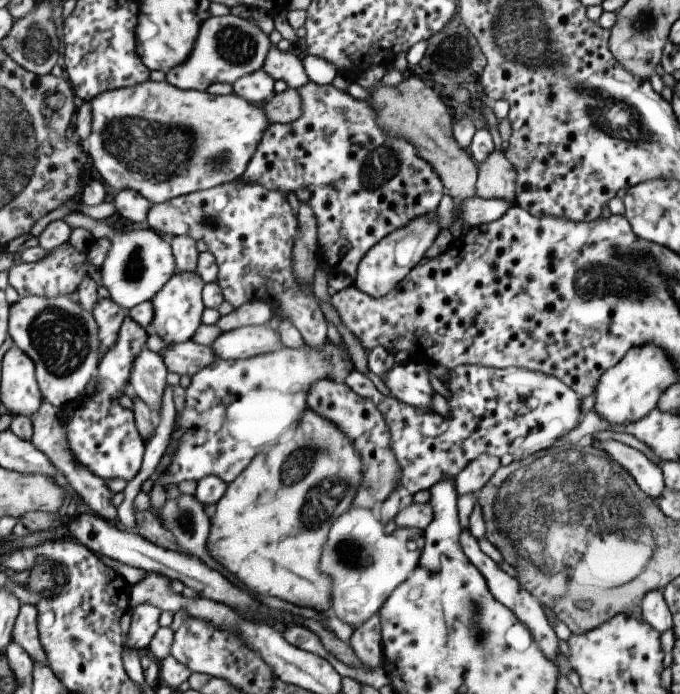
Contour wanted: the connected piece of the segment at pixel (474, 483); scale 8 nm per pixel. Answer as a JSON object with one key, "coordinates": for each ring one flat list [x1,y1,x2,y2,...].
{"coordinates":[[481,454,464,466,452,479,457,496,475,494,500,467,495,455]]}

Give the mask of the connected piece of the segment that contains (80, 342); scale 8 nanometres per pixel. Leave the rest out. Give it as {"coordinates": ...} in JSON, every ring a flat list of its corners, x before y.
{"coordinates":[[67,295,55,298,18,297,17,302,9,306,7,336,33,362,42,400,57,409,74,404,91,376,97,374,99,352,93,315,85,312,77,302,71,302]]}

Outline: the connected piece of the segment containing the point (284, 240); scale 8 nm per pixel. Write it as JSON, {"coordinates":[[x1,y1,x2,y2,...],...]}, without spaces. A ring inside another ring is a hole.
{"coordinates":[[235,180,150,205,146,223,162,237,187,235,195,242,205,242,218,268,214,282,231,308,245,302,263,301,275,306,269,322,273,330,281,320,289,320,307,346,319,350,325,344,326,320,315,296,309,286,299,286,291,272,291,246,297,234,297,217,289,208,286,196,277,190,265,190,257,183]]}

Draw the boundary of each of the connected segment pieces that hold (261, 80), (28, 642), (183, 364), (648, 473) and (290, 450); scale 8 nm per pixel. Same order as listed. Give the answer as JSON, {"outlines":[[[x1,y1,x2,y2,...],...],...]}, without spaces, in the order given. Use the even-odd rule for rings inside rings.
{"outlines":[[[259,69,233,82,231,88,239,98,244,98,251,104,261,104,261,102,266,102,265,98,274,94,273,82,274,80,269,74,265,74,263,70]],[[28,604,19,606,12,628,11,641,15,642,17,646,21,646,32,662,47,664,45,652,39,644,36,620,37,610,35,610,35,606]],[[191,339,176,345,165,346,161,352,161,360,167,372,179,376,193,376,197,370,216,362,215,354,209,346,203,346]],[[593,438,591,447,600,449,607,457,627,470,635,484,650,499,655,501,655,498,661,496,664,485,660,467,647,460,641,452,611,439,599,442]],[[303,410,301,418,294,427,288,438,279,441,275,446,272,446,268,451,258,452,249,461,249,464,237,475,235,480,232,480,226,485,225,492,221,498,215,503,215,514,209,519,209,532,207,542,205,542,205,552,211,554,211,560,217,562,219,566,225,568,225,572,229,572,237,582,244,584,251,592,262,596,275,596,279,600,289,602,294,606,302,608,312,608,313,610,329,613,331,610,331,596,329,590,333,586,329,574,323,574,319,570,319,557,321,556,321,548,325,544,325,538,329,532,329,527,333,524,334,519,339,518,341,513,344,513,351,507,351,500,357,492,357,486,361,484,361,459,356,450,353,450,351,442,337,430,331,422,327,422,325,418,321,418,319,414,315,414,312,410]]]}

